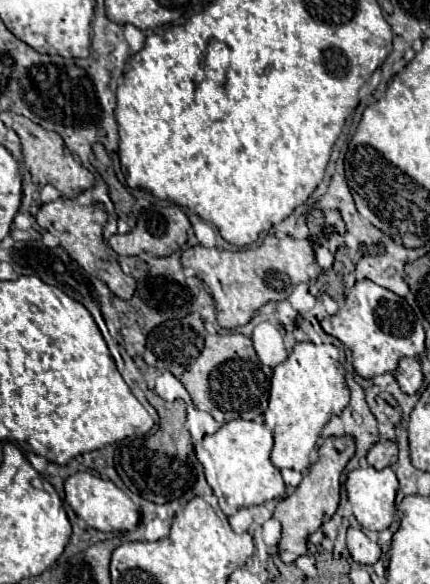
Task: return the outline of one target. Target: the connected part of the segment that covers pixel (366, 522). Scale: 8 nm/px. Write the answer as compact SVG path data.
M371 466L357 468L347 474L347 498L353 510L353 516L365 530L385 530L391 526L395 516L395 497L399 488L395 472L387 466L383 470L375 470Z

